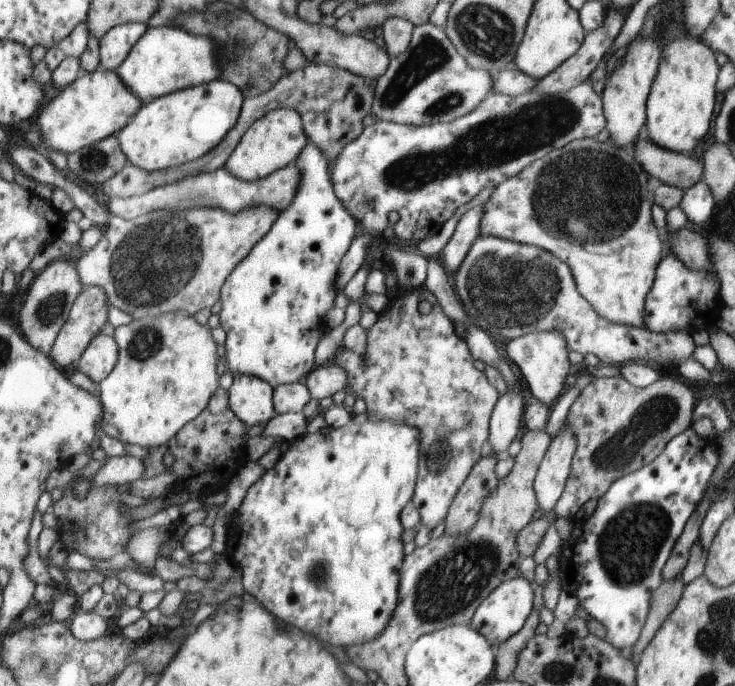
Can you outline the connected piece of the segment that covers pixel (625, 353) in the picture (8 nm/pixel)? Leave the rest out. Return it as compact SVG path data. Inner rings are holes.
M479 234L460 268L453 273L455 291L471 324L506 342L535 330L558 330L565 336L569 353L594 354L603 365L641 361L664 371L693 358L696 344L692 333L657 333L602 318L578 292L570 266L550 254L532 244Z

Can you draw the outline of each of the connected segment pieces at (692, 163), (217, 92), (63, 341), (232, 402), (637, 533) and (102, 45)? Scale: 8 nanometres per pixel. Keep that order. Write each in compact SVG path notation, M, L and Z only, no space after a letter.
M643 133L633 149L635 159L649 174L653 183L670 184L682 190L689 189L703 178L703 162L691 154L670 152L654 144Z
M224 79L193 86L142 103L138 114L117 134L130 162L144 170L164 170L200 159L234 128L245 96Z
M101 286L85 288L74 301L68 320L60 329L50 356L62 366L76 365L78 358L97 338L106 320L106 294Z
M233 376L229 392L229 408L234 416L246 424L266 424L275 415L273 386L256 376Z
M690 427L666 444L650 464L615 480L606 494L598 499L594 513L582 526L573 528L559 552L559 568L563 579L570 582L580 606L607 630L607 641L614 648L634 646L644 628L654 590L662 584L662 569L674 544L692 516L700 500L704 500L714 470L718 466L718 443L704 439Z
M126 23L114 27L99 39L99 66L116 71L149 28L144 23Z

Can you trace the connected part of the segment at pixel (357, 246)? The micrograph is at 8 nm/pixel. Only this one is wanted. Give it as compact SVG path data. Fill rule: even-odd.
M368 232L362 236L354 237L348 252L346 252L344 258L342 258L342 262L340 262L340 268L338 268L338 276L336 276L336 282L334 282L337 293L343 292L352 276L363 266L366 257L369 256L370 242L374 240L374 237L373 234Z

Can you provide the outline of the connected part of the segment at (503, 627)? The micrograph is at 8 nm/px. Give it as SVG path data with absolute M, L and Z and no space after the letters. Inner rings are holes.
M522 576L502 582L476 609L469 623L470 628L480 632L494 648L499 647L502 642L506 642L508 638L514 636L530 616L530 612L533 610L532 604L534 604L534 587L535 585L530 584Z

